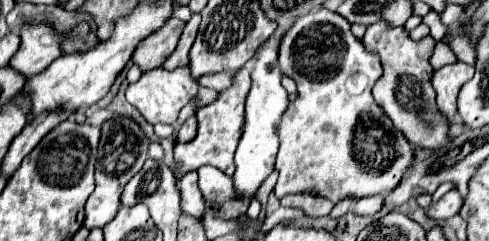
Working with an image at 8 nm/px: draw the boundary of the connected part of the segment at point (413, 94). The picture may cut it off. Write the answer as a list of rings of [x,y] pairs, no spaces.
[[[379,20],[377,24],[367,26],[363,44],[369,50],[377,50],[383,64],[383,76],[373,86],[375,102],[385,110],[391,122],[405,134],[405,138],[411,144],[417,144],[423,148],[435,148],[435,150],[443,148],[447,144],[449,124],[439,114],[435,106],[435,90],[431,88],[433,68],[429,58],[433,56],[435,40],[431,36],[425,36],[419,42],[415,42],[411,40],[409,30],[405,30],[403,26],[393,28],[391,24],[385,24],[383,20]]]

